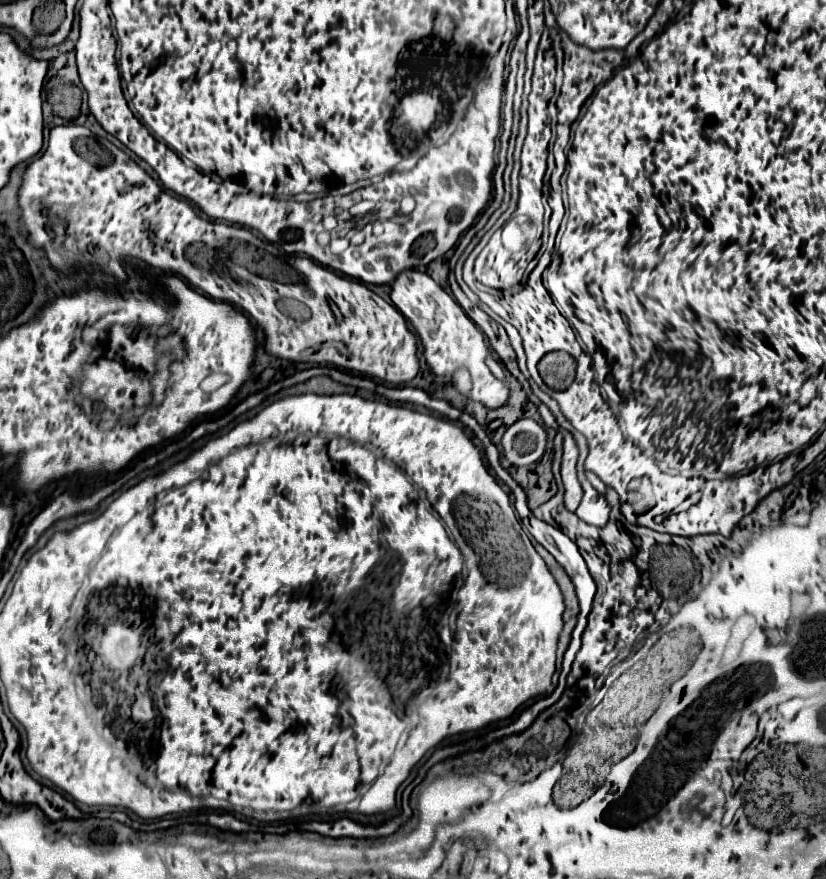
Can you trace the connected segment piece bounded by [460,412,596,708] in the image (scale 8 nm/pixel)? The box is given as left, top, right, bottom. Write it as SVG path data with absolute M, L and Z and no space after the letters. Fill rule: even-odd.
M462 412L460 414L460 422L464 424L464 426L468 426L470 430L474 430L474 434L482 440L482 444L484 444L484 452L486 452L486 458L488 458L488 464L496 470L496 474L498 474L498 478L502 478L508 486L510 486L510 491L514 496L514 507L516 512L521 520L522 525L562 564L562 568L566 570L566 574L570 576L570 580L574 582L574 586L576 586L576 594L578 594L578 600L580 600L580 614L578 614L578 624L576 624L576 628L574 628L574 642L570 642L570 646L568 646L568 650L566 650L566 654L564 654L562 669L559 675L558 684L553 693L549 697L545 697L542 702L547 705L549 708L551 705L555 704L566 688L566 679L571 671L572 664L574 662L574 656L576 656L576 652L580 650L580 646L582 646L582 634L584 634L584 630L586 630L586 626L588 626L588 616L590 616L590 610L592 610L592 600L594 600L594 594L596 594L596 584L594 584L594 580L592 580L592 576L590 576L590 572L588 572L588 568L586 568L586 562L584 562L584 558L580 556L580 552L578 552L578 546L566 536L566 534L562 534L558 528L554 528L554 526L550 526L550 524L546 524L546 522L542 522L542 520L538 520L532 512L530 512L530 508L528 508L528 504L526 504L526 494L524 494L524 490L522 490L522 486L520 484L516 484L514 480L512 480L512 476L500 466L500 462L498 462L498 448L490 442L490 438L488 438L488 434L484 432L484 428L470 416L470 414L466 414L466 412Z

